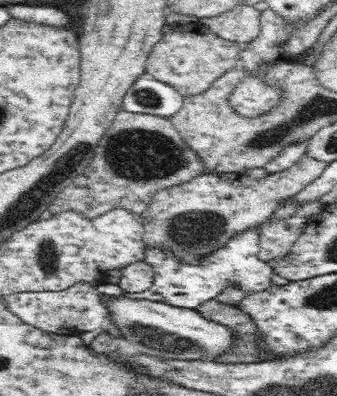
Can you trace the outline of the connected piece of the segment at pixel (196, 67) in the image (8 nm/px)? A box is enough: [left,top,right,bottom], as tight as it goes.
[145,27,244,95]

